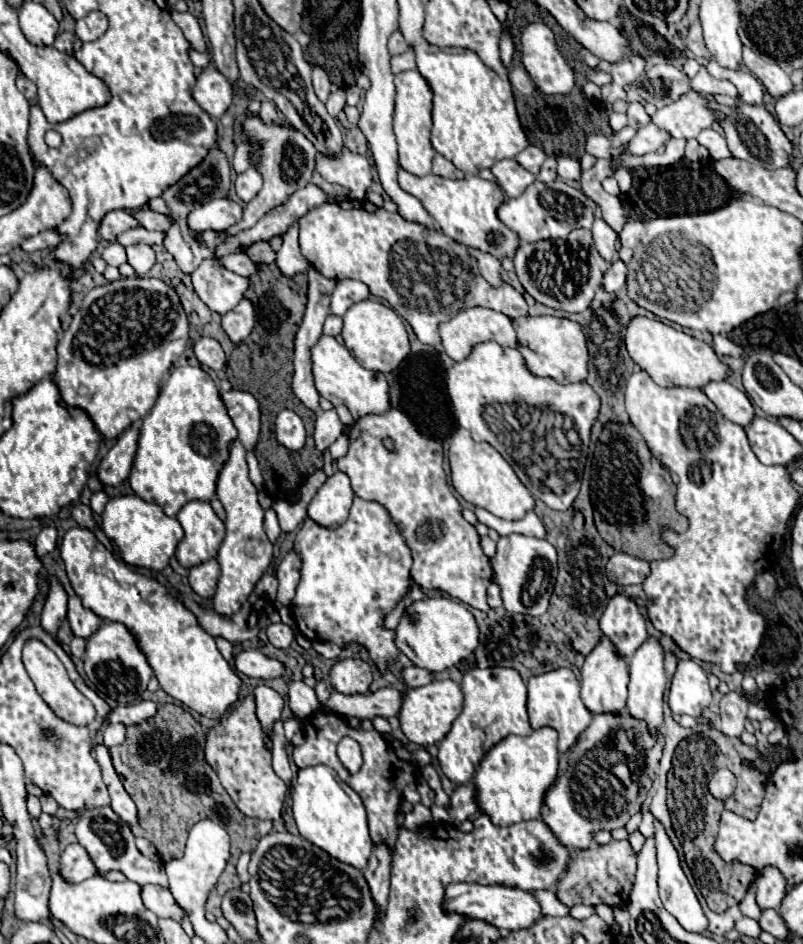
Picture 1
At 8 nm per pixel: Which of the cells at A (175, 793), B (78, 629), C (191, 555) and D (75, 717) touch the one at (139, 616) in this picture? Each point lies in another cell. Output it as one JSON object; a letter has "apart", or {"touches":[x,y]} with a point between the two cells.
{"A":{"touches":[184,706]},"B":{"touches":[88,608]},"C":"apart","D":"apart"}

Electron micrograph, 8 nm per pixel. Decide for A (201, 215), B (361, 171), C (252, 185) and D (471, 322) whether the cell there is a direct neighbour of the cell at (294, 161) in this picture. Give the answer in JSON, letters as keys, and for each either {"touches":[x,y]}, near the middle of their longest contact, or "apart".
{"A":{"touches":[236,223]},"B":{"touches":[315,162]},"C":{"touches":[261,185]},"D":"apart"}

